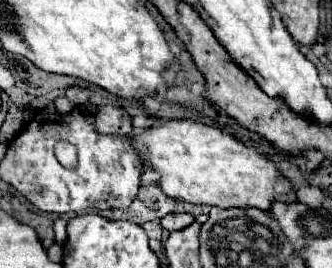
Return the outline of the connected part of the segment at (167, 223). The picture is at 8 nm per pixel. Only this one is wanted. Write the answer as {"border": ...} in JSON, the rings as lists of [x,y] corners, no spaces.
{"border":[[[167,214],[161,218],[161,226],[169,232],[175,232],[175,230],[183,230],[187,228],[195,218],[191,214]]]}

